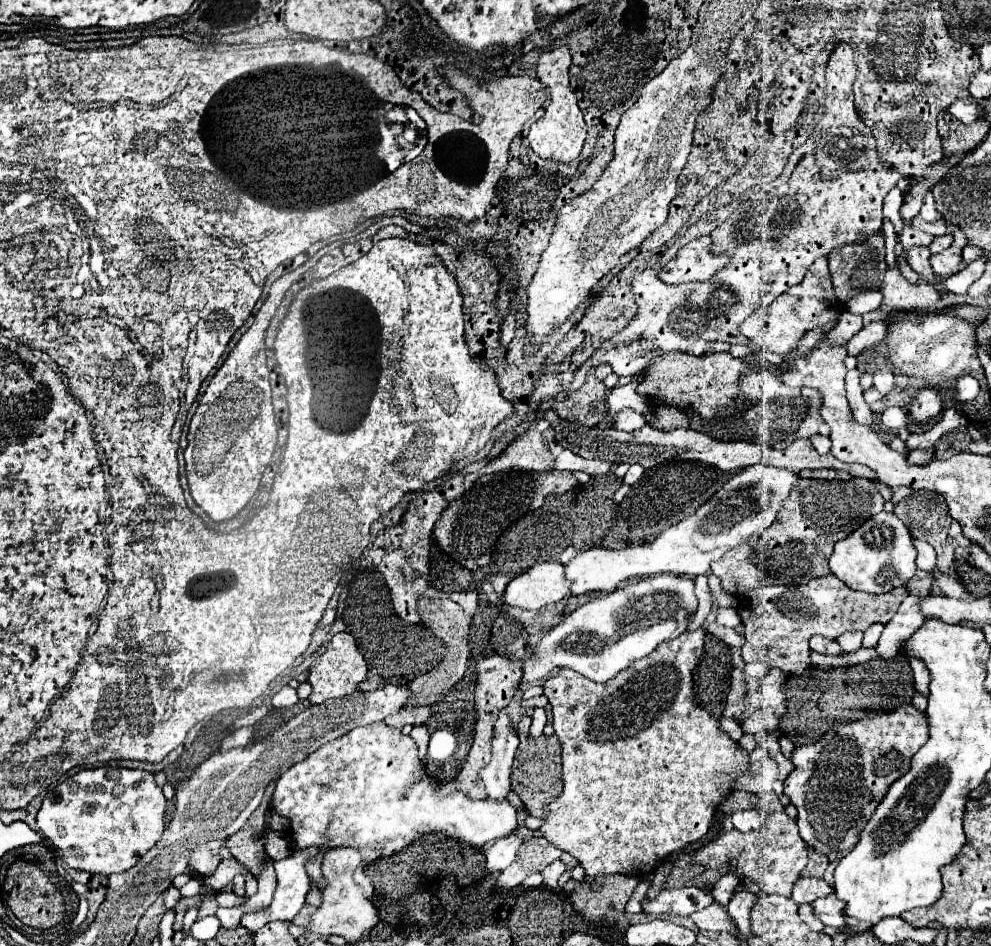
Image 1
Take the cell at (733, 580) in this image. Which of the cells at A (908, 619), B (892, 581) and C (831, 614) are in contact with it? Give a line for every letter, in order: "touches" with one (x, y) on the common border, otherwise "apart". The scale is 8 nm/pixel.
A: apart
B: touches (845, 538)
C: touches (784, 584)

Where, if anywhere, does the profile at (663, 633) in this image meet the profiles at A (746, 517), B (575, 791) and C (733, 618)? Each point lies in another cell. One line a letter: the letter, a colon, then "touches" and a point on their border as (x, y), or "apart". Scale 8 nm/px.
A: touches (660, 573)
B: touches (620, 670)
C: apart

